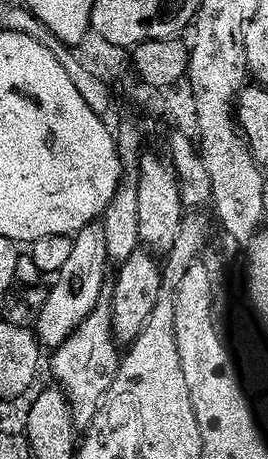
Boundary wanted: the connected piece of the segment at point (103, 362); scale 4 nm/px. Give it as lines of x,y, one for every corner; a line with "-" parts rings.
106,305
99,306
76,329
63,347
57,348
54,355
53,382
64,392
66,400
74,410
74,422
79,428
89,428
98,416
98,412
110,394
110,386
118,375
120,366
119,344
114,337
114,317
111,308

